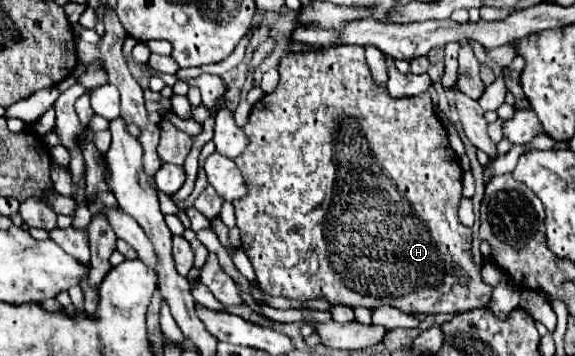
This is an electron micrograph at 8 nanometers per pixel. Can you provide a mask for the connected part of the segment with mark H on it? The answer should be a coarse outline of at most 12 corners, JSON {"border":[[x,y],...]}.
{"border":[[286,55],[234,161],[260,289],[488,305],[430,95]]}

